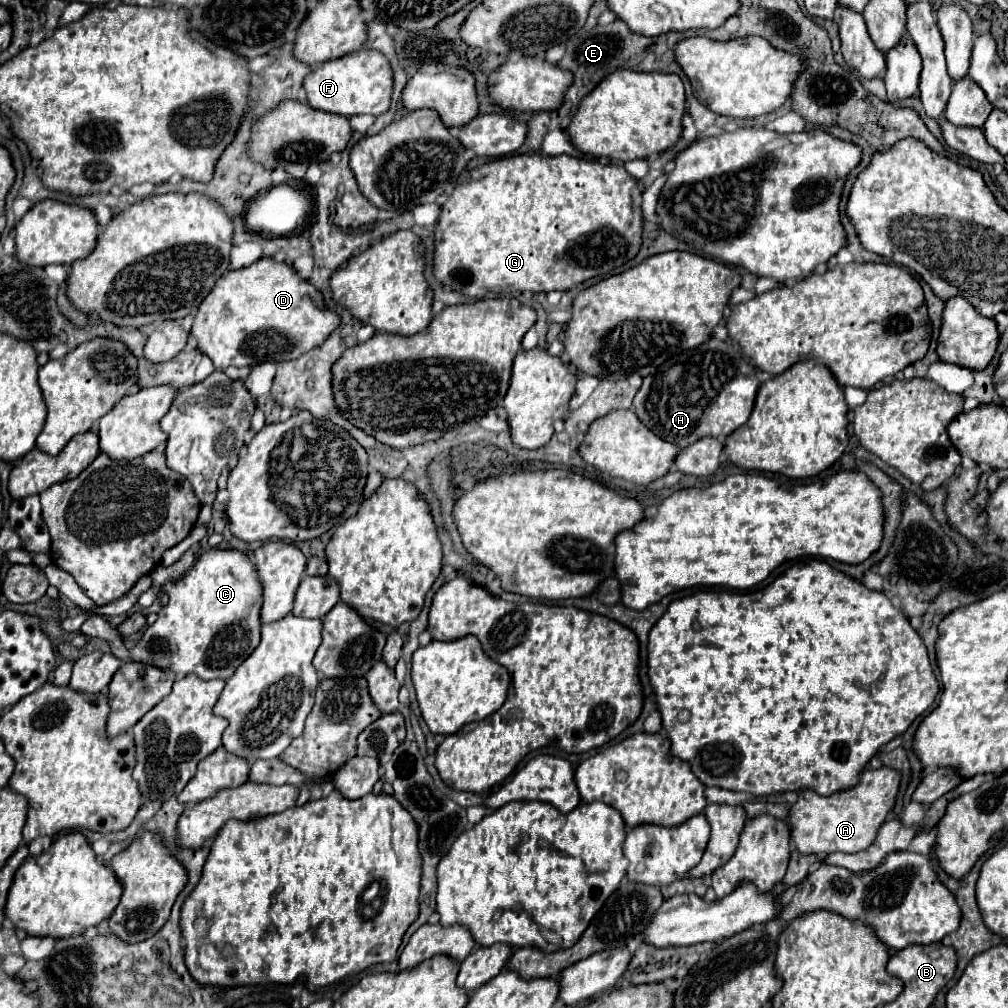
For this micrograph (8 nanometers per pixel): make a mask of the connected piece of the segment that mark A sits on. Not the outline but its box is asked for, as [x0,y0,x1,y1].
[788,767,900,855]

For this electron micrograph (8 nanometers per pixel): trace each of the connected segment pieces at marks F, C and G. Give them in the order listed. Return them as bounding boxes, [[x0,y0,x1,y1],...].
[[304,49,392,117],[80,549,262,681],[432,153,642,299]]

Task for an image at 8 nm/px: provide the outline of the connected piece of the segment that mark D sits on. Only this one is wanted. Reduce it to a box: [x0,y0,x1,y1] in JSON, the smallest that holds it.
[190,257,338,369]

